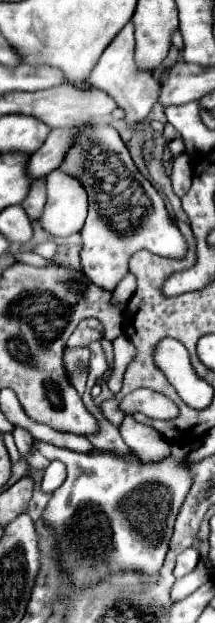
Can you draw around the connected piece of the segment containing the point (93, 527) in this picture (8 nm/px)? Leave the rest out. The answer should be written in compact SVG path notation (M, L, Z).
M34 441L34 449L40 451L46 459L62 461L68 467L66 481L52 493L52 499L44 509L44 523L50 525L56 533L56 543L58 543L56 559L60 571L70 575L72 585L76 589L96 587L104 583L110 573L132 571L142 575L158 575L164 563L164 555L168 551L168 543L174 533L176 517L192 487L194 473L188 463L188 455L196 447L198 443L172 445L172 451L166 459L142 461L134 453L118 455L114 451L104 451L104 449L78 453L66 447L56 447L52 443Z

